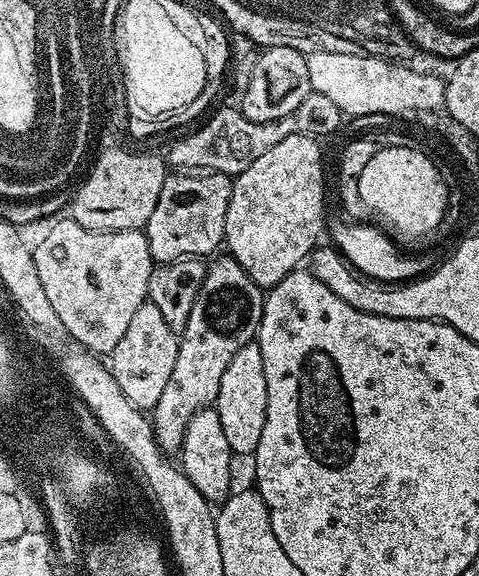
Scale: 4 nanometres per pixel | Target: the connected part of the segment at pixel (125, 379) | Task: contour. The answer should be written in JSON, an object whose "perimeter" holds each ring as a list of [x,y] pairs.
{"perimeter":[[[145,302],[130,317],[130,326],[107,357],[106,365],[118,382],[122,394],[135,408],[150,410],[158,398],[162,398],[162,389],[166,382],[170,382],[170,374],[174,374],[174,362],[178,362],[180,341],[178,333],[170,330],[170,326],[162,319],[158,306]]]}

